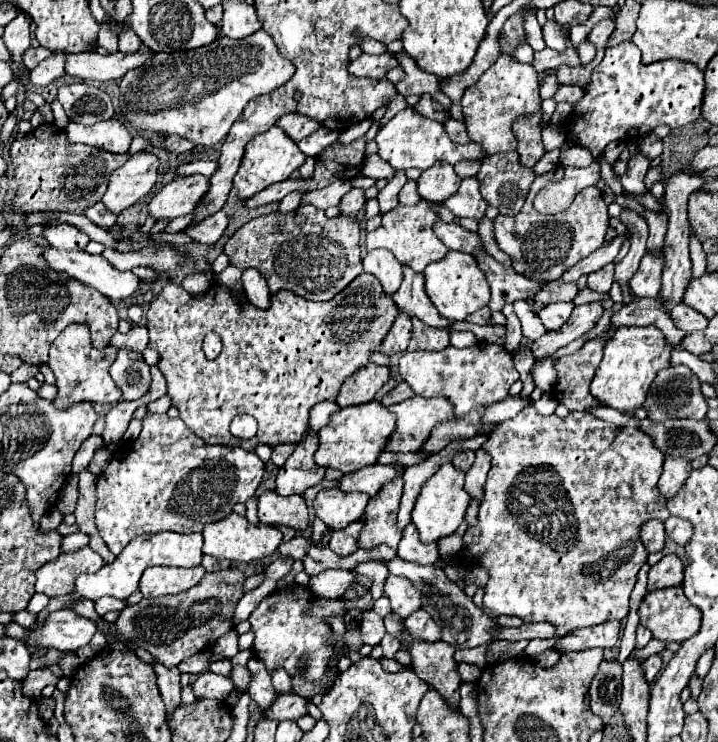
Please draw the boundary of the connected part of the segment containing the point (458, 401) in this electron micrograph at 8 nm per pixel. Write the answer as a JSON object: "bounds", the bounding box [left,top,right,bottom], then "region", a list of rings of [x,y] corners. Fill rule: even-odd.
{"bounds":[398,342,520,418],"region":[[[476,342],[474,346],[468,346],[462,350],[448,346],[440,352],[406,352],[400,358],[398,372],[410,384],[414,394],[418,394],[418,396],[444,396],[446,400],[450,400],[456,408],[458,418],[464,418],[472,408],[484,410],[486,406],[504,400],[508,396],[508,388],[512,386],[512,382],[516,382],[520,378],[520,374],[514,370],[512,354],[506,352],[502,346],[488,344],[488,342]]]}

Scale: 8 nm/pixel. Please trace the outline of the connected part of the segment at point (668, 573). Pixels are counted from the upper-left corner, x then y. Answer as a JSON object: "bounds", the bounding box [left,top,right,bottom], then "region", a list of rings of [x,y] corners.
{"bounds":[648,554,684,590],"region":[[[676,554],[664,556],[658,564],[654,564],[648,572],[648,590],[680,586],[684,578],[684,566]]]}

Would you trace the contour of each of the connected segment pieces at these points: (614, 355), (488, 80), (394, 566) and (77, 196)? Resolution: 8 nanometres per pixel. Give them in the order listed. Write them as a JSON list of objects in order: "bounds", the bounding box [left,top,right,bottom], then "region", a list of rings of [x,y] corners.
[{"bounds":[590,326,672,412],"region":[[[654,326],[646,328],[618,328],[614,338],[606,342],[604,358],[596,370],[590,384],[592,396],[604,406],[616,408],[620,412],[636,412],[646,398],[646,392],[656,378],[658,370],[670,366],[672,344],[666,342],[662,332]]]},{"bounds":[462,56,540,152],"region":[[[500,56],[482,78],[470,86],[462,96],[462,114],[470,140],[478,142],[486,152],[512,152],[516,150],[516,136],[512,132],[512,122],[518,116],[534,114],[540,110],[538,78],[530,64],[520,64],[510,60],[510,56]]]},{"bounds":[386,556,496,648],"region":[[[394,556],[394,560],[388,560],[386,568],[390,574],[398,574],[398,576],[408,578],[422,592],[424,610],[442,628],[442,640],[444,642],[452,644],[454,648],[474,648],[474,646],[490,642],[490,638],[492,638],[490,628],[496,626],[496,620],[492,620],[488,614],[484,614],[480,608],[476,608],[472,598],[468,598],[454,582],[450,582],[440,568],[406,562],[398,556]]]},{"bounds":[10,124,128,214],"region":[[[42,124],[10,146],[10,158],[16,166],[18,192],[14,208],[18,212],[70,212],[82,214],[88,206],[102,200],[110,174],[120,168],[128,154],[110,154],[86,144],[70,144],[66,132],[56,124]]]}]

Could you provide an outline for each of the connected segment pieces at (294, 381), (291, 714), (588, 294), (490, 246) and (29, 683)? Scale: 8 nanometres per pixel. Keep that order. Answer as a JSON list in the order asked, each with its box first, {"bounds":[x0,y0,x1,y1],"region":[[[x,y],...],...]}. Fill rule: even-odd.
[{"bounds":[146,272,398,450],"region":[[[362,272],[362,274],[358,276],[358,280],[354,280],[354,284],[350,284],[350,288],[346,288],[346,292],[340,292],[338,296],[334,296],[334,300],[328,300],[328,302],[312,302],[312,300],[306,300],[306,298],[296,296],[294,292],[282,290],[282,292],[278,292],[278,294],[272,296],[272,306],[270,306],[270,310],[254,308],[246,298],[242,298],[242,302],[240,302],[240,298],[232,296],[232,294],[228,292],[228,288],[220,286],[218,282],[214,282],[212,288],[210,288],[206,294],[198,296],[198,298],[190,296],[190,294],[184,292],[178,284],[172,284],[172,282],[170,282],[170,284],[166,284],[166,286],[162,288],[162,292],[160,292],[160,294],[156,296],[156,300],[150,304],[150,310],[148,310],[148,314],[146,314],[146,322],[148,322],[146,328],[148,328],[148,332],[150,332],[150,344],[148,344],[148,346],[160,352],[158,368],[160,368],[160,372],[164,374],[164,378],[166,378],[166,382],[168,382],[168,396],[172,398],[172,404],[180,410],[180,418],[186,422],[186,426],[188,426],[190,430],[194,430],[194,432],[196,432],[204,442],[208,442],[208,444],[226,444],[226,446],[240,446],[240,448],[244,448],[244,450],[254,450],[258,444],[268,444],[268,446],[276,446],[276,444],[284,444],[284,442],[298,444],[298,442],[302,440],[302,436],[306,434],[306,428],[308,428],[308,410],[310,410],[314,404],[322,402],[322,400],[336,400],[342,382],[344,382],[348,376],[352,376],[358,368],[362,368],[364,364],[368,364],[368,358],[370,358],[372,352],[378,352],[378,348],[380,348],[380,344],[382,344],[382,338],[388,334],[388,330],[390,330],[390,326],[392,326],[392,322],[394,322],[396,316],[398,316],[398,308],[394,308],[394,300],[382,292],[380,282],[376,280],[376,276],[370,276],[370,274]],[[208,332],[220,334],[222,344],[224,344],[224,348],[222,348],[222,352],[220,352],[220,356],[218,356],[216,360],[206,360],[206,356],[204,356],[204,352],[202,352],[202,340],[204,340],[204,336],[206,336]],[[236,414],[250,414],[250,416],[256,418],[256,422],[258,422],[258,432],[256,432],[254,438],[250,438],[250,440],[240,440],[240,438],[234,438],[234,436],[228,432],[230,420],[232,420]]]},{"bounds":[266,694,308,722],"region":[[[282,694],[282,696],[278,696],[274,706],[270,706],[268,710],[270,712],[266,712],[266,714],[270,718],[274,718],[274,720],[280,720],[280,722],[282,720],[298,720],[304,714],[308,714],[306,700],[302,700],[296,694]]]},{"bounds":[572,288,610,306],"region":[[[584,288],[584,290],[580,290],[578,294],[576,294],[576,298],[572,300],[572,304],[574,306],[580,306],[580,304],[590,304],[590,302],[596,302],[604,299],[610,299],[610,294],[598,294],[598,292],[594,292],[594,290],[590,290],[590,288]]]},{"bounds":[478,218,510,266],"region":[[[488,218],[480,220],[480,230],[478,230],[478,234],[480,234],[480,240],[482,240],[486,252],[488,252],[494,260],[498,260],[500,264],[510,266],[510,258],[498,248],[498,244],[496,244],[496,240],[494,240],[494,224],[492,224],[492,220],[488,220]]]},{"bounds":[24,670,61,700],"region":[[[34,670],[34,672],[28,672],[26,680],[24,680],[24,694],[34,698],[34,700],[40,700],[42,696],[42,688],[46,688],[48,684],[57,684],[61,676],[56,677],[52,674],[52,670]]]}]

